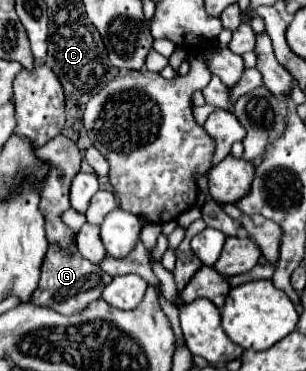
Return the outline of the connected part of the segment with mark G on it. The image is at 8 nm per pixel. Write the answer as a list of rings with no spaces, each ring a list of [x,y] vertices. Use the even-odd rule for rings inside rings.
[[[51,244],[45,254],[45,260],[41,266],[41,280],[31,296],[31,302],[37,306],[55,308],[61,314],[75,314],[85,306],[89,306],[93,300],[97,300],[109,282],[111,282],[111,276],[107,276],[97,264],[81,258],[77,248],[63,250]]]

